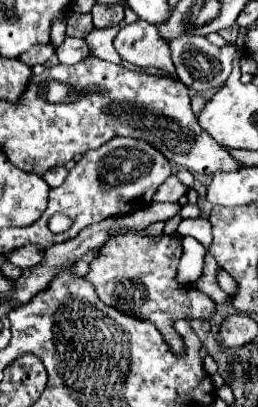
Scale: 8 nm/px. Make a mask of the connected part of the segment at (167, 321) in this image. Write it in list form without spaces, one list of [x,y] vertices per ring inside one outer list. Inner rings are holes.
[[[118,234],[118,236],[112,236],[104,244],[104,248],[100,248],[98,258],[90,262],[90,272],[84,276],[84,280],[94,284],[98,298],[106,306],[116,308],[122,314],[136,316],[136,318],[146,318],[148,322],[152,322],[160,330],[162,338],[168,342],[172,352],[180,354],[180,352],[184,352],[184,338],[176,332],[174,322],[180,320],[180,318],[186,318],[186,320],[206,320],[206,318],[212,318],[214,312],[216,312],[216,304],[214,304],[214,300],[210,296],[200,292],[192,284],[178,282],[178,262],[180,262],[180,256],[182,256],[182,240],[178,236],[166,236],[166,234],[160,234],[160,236]]]

